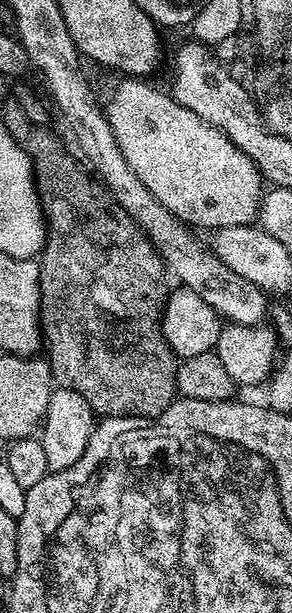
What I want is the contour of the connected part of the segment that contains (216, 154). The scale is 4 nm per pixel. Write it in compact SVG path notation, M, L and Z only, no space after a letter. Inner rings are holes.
M121 78L109 92L109 97L103 100L103 111L107 122L115 136L115 142L131 170L175 214L186 226L209 228L216 230L221 227L252 225L258 219L258 209L263 197L263 181L261 171L254 166L251 158L235 146L217 128L213 128L199 114L191 114L187 106L179 106L168 91L160 92L152 88L149 82L141 78Z

